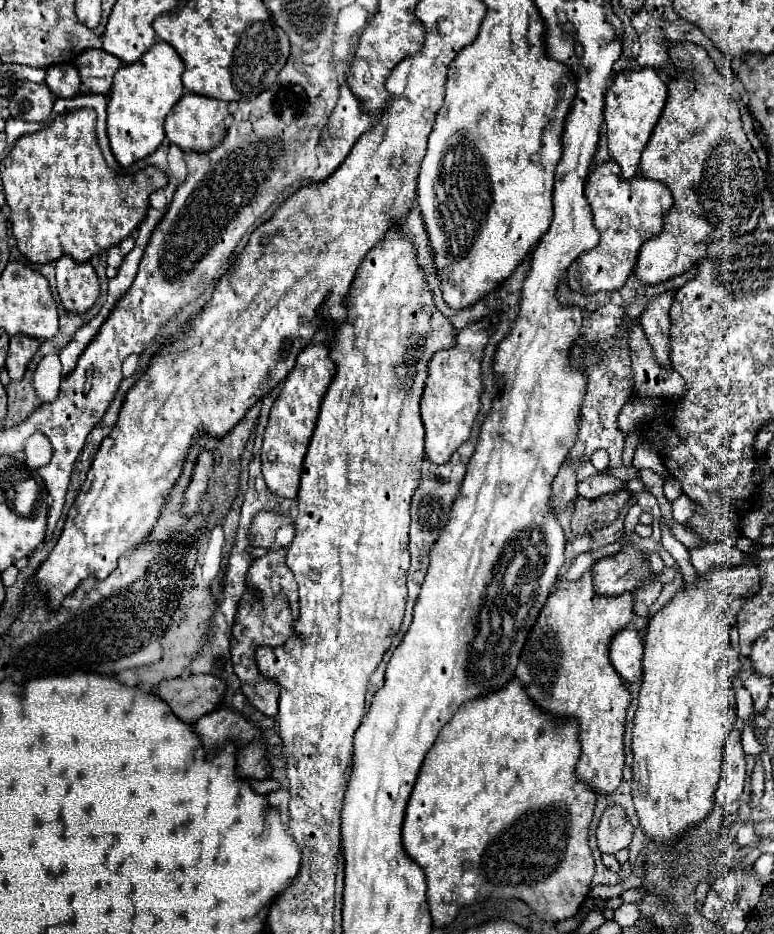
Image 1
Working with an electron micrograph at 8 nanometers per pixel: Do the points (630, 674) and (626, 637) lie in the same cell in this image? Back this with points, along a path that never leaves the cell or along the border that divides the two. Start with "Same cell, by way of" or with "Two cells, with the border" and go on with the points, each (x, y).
Same cell, by way of (626, 671), (624, 664)

